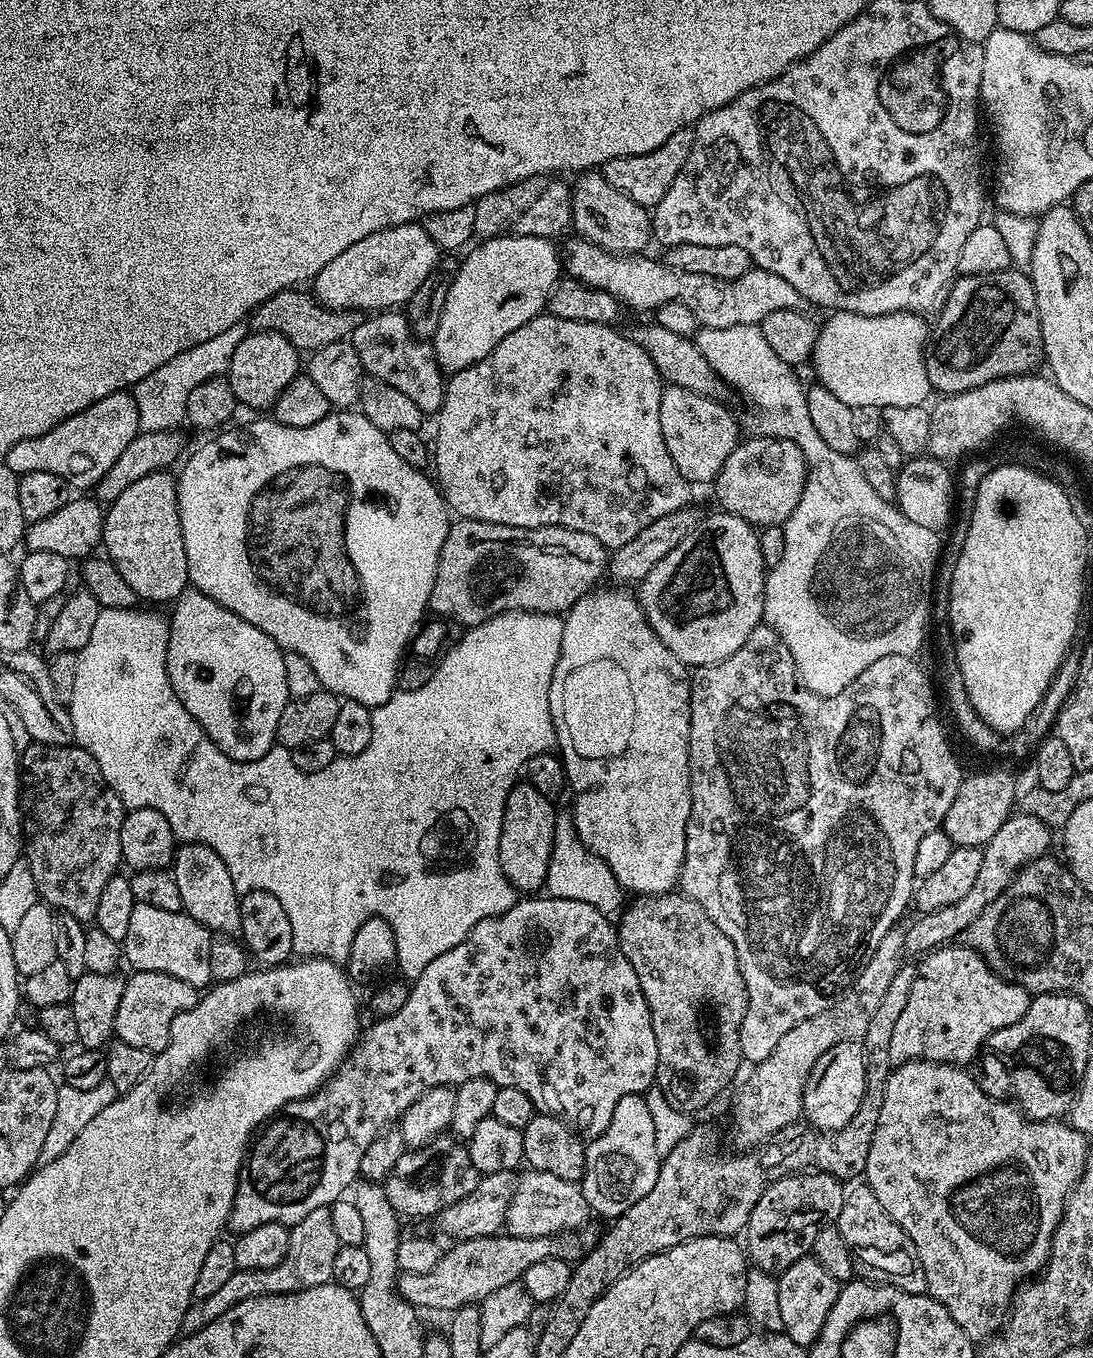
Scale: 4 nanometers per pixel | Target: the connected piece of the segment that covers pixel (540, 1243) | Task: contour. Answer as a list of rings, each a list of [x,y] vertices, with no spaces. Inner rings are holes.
[[[507,1234],[470,1238],[453,1243],[452,1249],[441,1255],[434,1270],[426,1274],[403,1273],[397,1279],[396,1290],[407,1304],[417,1310],[433,1308],[436,1312],[451,1314],[464,1304],[480,1304],[494,1290],[517,1283],[534,1266],[546,1258],[556,1256],[559,1260],[575,1262],[582,1255],[579,1235],[561,1234],[542,1238],[518,1238]]]

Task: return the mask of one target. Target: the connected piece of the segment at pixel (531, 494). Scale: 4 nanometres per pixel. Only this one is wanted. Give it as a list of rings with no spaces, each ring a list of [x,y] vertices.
[[[551,314],[536,316],[526,326],[518,326],[482,362],[474,362],[461,372],[453,372],[447,377],[444,401],[436,420],[436,444],[434,440],[434,479],[444,497],[444,503],[457,517],[466,520],[481,520],[502,526],[515,528],[569,528],[582,530],[598,538],[605,548],[615,550],[626,546],[630,538],[646,530],[650,522],[658,522],[665,514],[674,514],[674,510],[689,507],[693,503],[693,485],[674,466],[670,450],[666,450],[666,438],[662,438],[660,421],[660,403],[664,388],[654,362],[627,335],[615,332],[612,324],[594,322],[566,322],[554,318]]]

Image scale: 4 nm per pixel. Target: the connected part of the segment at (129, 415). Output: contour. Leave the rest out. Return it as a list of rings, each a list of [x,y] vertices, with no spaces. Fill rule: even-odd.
[[[131,391],[115,392],[58,422],[46,434],[38,434],[38,438],[26,438],[10,446],[10,450],[3,457],[3,463],[10,466],[16,475],[21,477],[43,470],[46,474],[58,474],[58,478],[66,478],[73,489],[91,489],[118,462],[118,457],[134,438],[140,435],[138,422],[138,406],[134,402]]]

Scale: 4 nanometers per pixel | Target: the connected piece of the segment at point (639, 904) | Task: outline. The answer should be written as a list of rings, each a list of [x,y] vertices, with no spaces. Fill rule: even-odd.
[[[673,890],[663,896],[642,896],[633,899],[633,904],[623,909],[619,913],[618,927],[615,929],[617,941],[622,950],[622,954],[634,966],[634,974],[638,974],[638,982],[642,986],[642,994],[646,998],[646,1006],[650,1010],[650,1022],[654,1026],[654,1042],[658,1042],[658,1066],[656,1067],[655,1087],[660,1088],[665,1095],[670,1106],[677,1108],[678,1111],[687,1114],[695,1114],[699,1108],[704,1108],[732,1079],[736,1076],[736,1071],[742,1065],[740,1054],[740,1031],[742,1030],[742,1018],[746,1018],[746,982],[742,982],[742,970],[738,966],[738,954],[734,950],[734,942],[710,922],[706,910],[698,906],[690,897]]]

